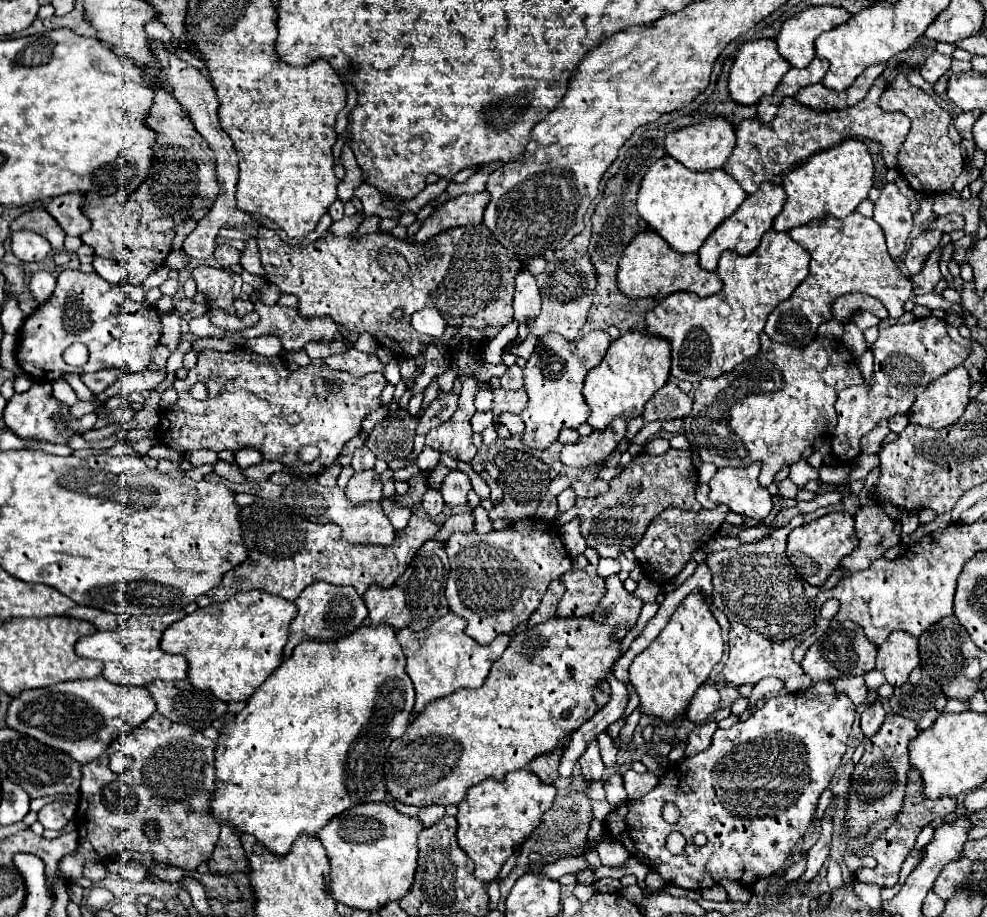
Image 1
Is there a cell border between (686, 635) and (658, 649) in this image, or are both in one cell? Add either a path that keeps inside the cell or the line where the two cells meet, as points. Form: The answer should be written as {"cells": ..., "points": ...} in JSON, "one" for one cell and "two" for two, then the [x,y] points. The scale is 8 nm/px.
{"cells":"one","points":[[683,635],[669,642]]}

